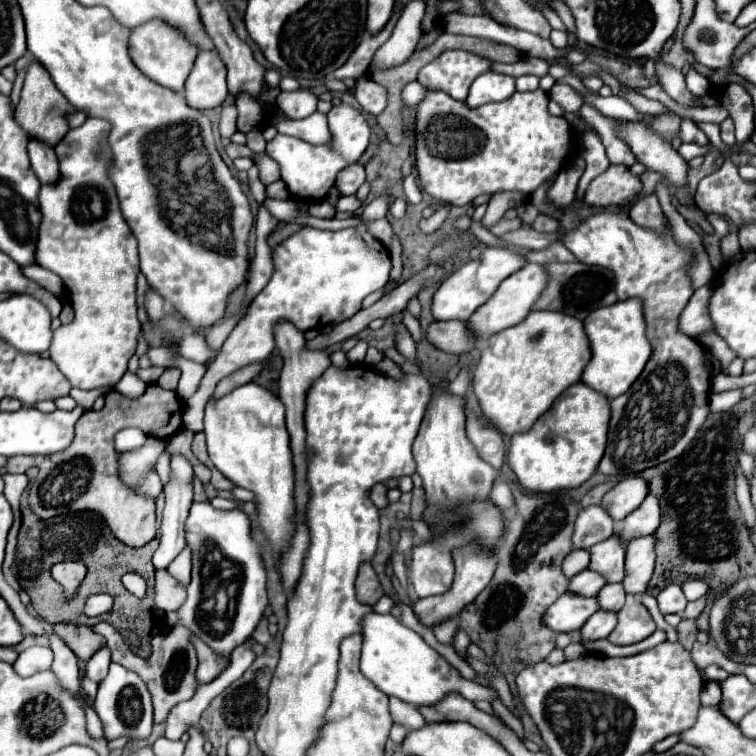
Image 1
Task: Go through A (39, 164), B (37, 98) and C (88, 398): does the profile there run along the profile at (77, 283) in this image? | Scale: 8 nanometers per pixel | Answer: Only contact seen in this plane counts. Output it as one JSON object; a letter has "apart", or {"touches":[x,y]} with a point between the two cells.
{"A":{"touches":[58,169]},"B":{"touches":[62,138]},"C":{"touches":[90,389]}}

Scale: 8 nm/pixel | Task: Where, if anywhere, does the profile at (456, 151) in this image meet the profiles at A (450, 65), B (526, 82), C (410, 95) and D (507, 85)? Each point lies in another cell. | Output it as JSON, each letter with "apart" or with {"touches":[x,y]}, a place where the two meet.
{"A":{"touches":[447,94]},"B":{"touches":[527,91]},"C":{"touches":[424,96]},"D":{"touches":[489,102]}}

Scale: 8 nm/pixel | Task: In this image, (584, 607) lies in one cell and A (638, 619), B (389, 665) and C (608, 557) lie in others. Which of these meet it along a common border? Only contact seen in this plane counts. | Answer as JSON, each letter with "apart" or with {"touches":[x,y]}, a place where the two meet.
{"A":"apart","B":"apart","C":"apart"}

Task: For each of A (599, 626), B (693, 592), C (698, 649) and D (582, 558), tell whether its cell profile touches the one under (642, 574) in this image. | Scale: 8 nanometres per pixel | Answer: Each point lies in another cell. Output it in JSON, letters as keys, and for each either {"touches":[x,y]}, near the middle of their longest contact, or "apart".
{"A":"apart","B":"apart","C":"apart","D":"apart"}

